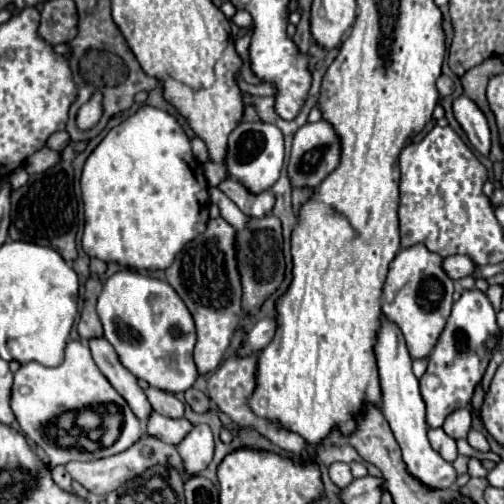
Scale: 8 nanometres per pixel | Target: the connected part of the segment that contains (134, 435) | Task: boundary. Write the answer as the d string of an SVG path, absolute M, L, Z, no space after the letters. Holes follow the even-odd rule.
M69 340L67 348L65 348L65 360L61 366L55 368L45 368L37 362L27 362L21 364L21 368L15 372L15 380L13 380L13 388L11 388L11 410L19 422L19 428L23 430L23 434L35 442L37 446L41 446L45 450L45 454L51 460L51 466L57 464L67 464L71 460L97 460L97 458L105 458L105 456L113 456L119 454L123 450L127 450L129 446L133 446L139 438L141 438L141 422L135 418L135 414L131 412L131 408L127 406L127 402L123 400L123 396L109 384L109 380L99 372L89 344L81 342L81 340ZM99 404L117 404L121 408L123 414L123 426L121 426L121 436L117 438L117 442L109 448L101 448L97 452L79 452L77 448L59 448L55 444L47 444L47 438L43 434L43 426L53 422L61 412L65 410L81 410L81 408L89 408L89 406L99 406Z

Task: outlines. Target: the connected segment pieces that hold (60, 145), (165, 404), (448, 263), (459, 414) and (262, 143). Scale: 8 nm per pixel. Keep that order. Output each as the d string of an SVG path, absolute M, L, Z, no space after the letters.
M55 132L55 134L51 134L51 138L47 140L45 146L55 150L55 152L63 152L67 148L67 144L69 144L69 134L67 132Z
M149 386L145 390L145 396L151 402L155 412L159 412L163 416L169 416L169 418L181 418L183 416L183 404L175 398L175 394L163 392L159 388L151 388Z
M447 256L443 258L443 270L451 280L459 280L473 272L475 264L467 256Z
M463 408L463 410L455 410L453 414L447 416L445 424L443 424L443 430L453 438L453 440L459 440L459 438L467 438L469 430L471 430L471 410Z
M241 122L229 136L227 172L243 182L251 192L269 190L283 168L283 134L277 126L267 122Z

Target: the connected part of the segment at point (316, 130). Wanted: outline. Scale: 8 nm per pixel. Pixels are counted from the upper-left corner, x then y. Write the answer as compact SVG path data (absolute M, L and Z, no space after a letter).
M319 120L315 124L305 124L297 130L293 138L293 148L291 148L291 158L287 166L287 174L291 180L293 188L315 188L319 182L339 164L339 136L335 134L333 126L325 120Z

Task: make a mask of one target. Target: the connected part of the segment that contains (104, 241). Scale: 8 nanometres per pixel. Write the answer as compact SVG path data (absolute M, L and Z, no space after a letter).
M141 106L135 114L111 128L101 144L89 154L83 176L83 208L85 230L83 250L91 258L115 262L133 270L165 270L175 260L175 254L197 234L201 234L209 220L209 184L203 176L201 164L191 154L191 144L183 134L179 122L153 106Z

